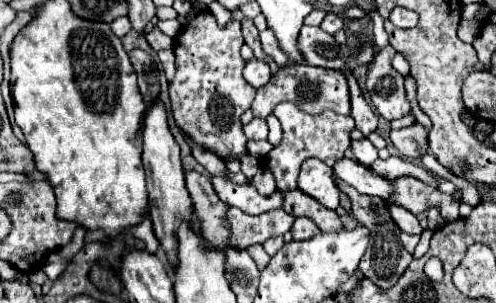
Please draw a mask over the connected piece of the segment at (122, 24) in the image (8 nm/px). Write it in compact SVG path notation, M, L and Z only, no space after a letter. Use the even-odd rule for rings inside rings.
M119 17L119 19L115 19L115 21L111 23L111 29L113 29L113 33L115 33L117 37L123 37L125 33L131 31L131 21L129 21L129 17Z

